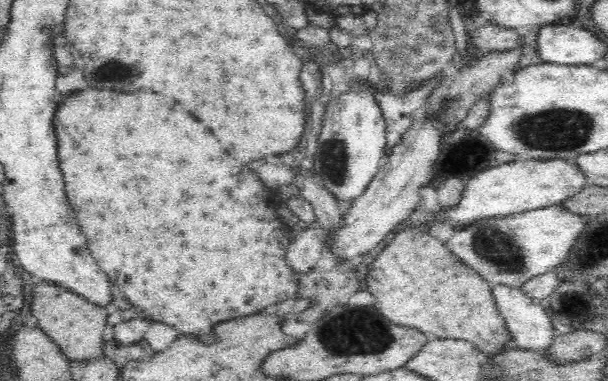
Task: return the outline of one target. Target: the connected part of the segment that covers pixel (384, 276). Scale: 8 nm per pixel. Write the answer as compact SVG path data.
M420 224L394 232L393 240L369 266L366 285L375 297L375 309L390 323L414 327L435 338L465 340L478 347L480 352L499 354L508 349L506 345L511 338L495 304L492 284L454 255L444 241L430 236L429 231L421 233Z

